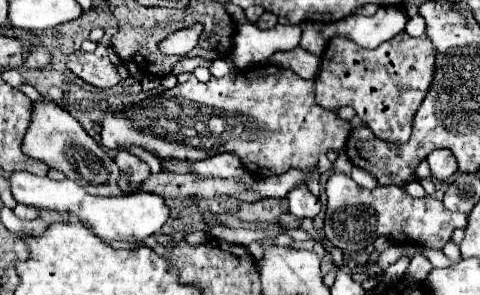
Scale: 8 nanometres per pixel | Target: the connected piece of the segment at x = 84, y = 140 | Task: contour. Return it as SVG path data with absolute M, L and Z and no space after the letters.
M40 98L32 102L32 120L26 130L26 138L22 144L22 152L34 160L46 162L50 168L56 168L66 174L66 178L74 180L80 186L104 186L104 196L122 194L116 180L118 180L118 166L116 162L102 150L102 146L86 134L78 120L74 120L64 108L48 98Z

